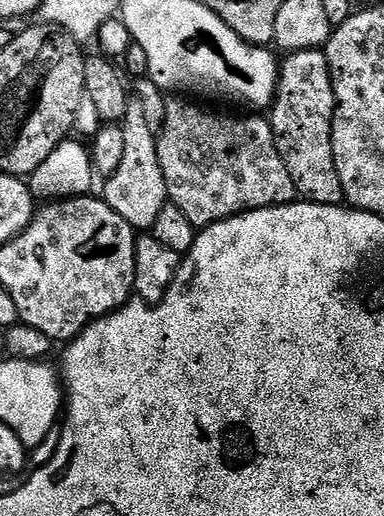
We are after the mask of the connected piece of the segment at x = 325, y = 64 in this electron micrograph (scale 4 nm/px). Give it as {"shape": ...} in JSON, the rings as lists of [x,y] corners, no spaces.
{"shape":[[[317,48],[289,53],[285,59],[278,73],[278,94],[268,112],[278,153],[284,166],[288,166],[288,174],[292,174],[295,193],[303,201],[341,205],[346,195],[332,150],[335,102],[330,63],[325,51]]]}

